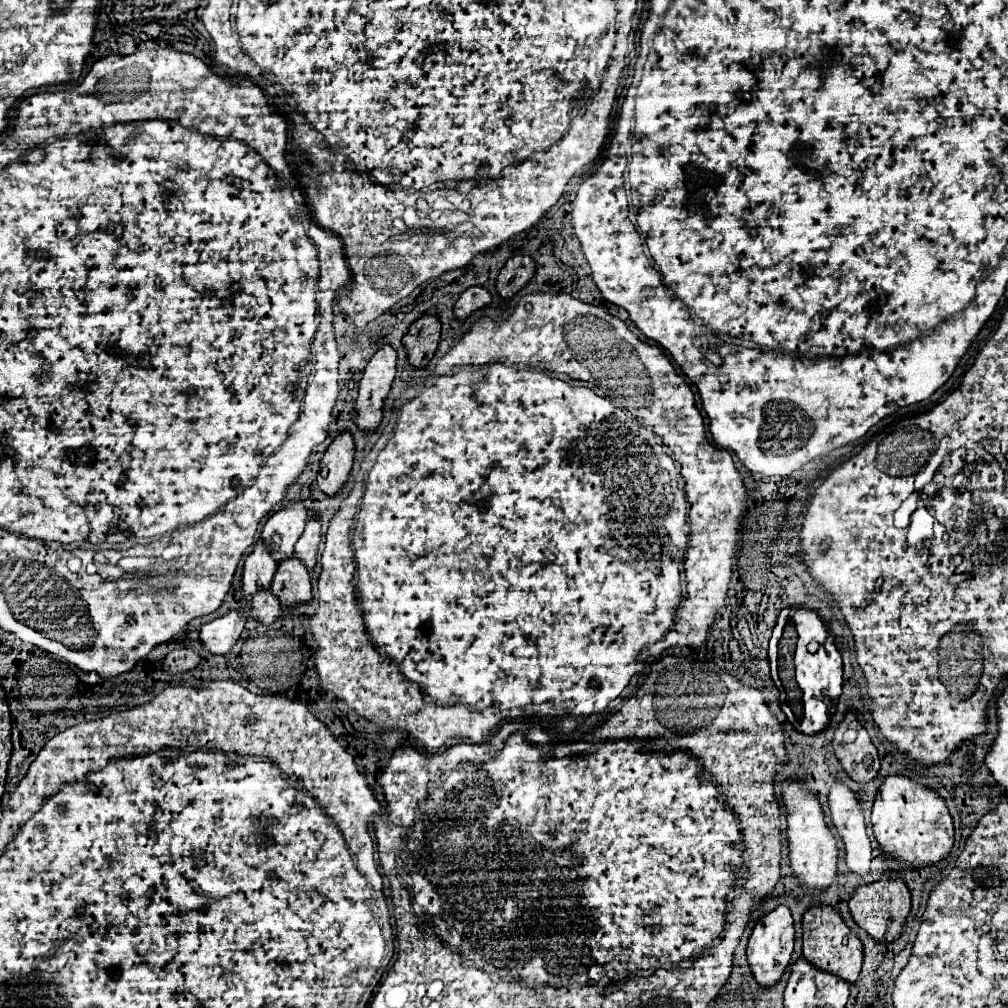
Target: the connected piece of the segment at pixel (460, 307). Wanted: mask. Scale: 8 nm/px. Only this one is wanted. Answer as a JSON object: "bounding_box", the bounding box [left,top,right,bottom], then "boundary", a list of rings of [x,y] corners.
{"bounding_box":[453,286,491,322],"boundary":[[[473,286],[473,288],[465,290],[465,292],[459,296],[459,300],[457,300],[455,308],[453,308],[453,314],[455,314],[455,318],[457,318],[459,322],[463,322],[463,320],[469,318],[475,310],[481,310],[481,308],[485,308],[485,306],[489,306],[489,304],[491,304],[491,294],[489,294],[485,288],[481,288],[481,286]]]}

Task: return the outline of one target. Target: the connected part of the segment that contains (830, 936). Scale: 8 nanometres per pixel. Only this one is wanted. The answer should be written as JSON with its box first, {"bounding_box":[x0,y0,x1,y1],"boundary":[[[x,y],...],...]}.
{"bounding_box":[803,906,863,984],"boundary":[[[817,906],[809,908],[809,912],[803,916],[803,958],[809,960],[809,964],[813,964],[815,968],[853,984],[857,982],[861,972],[863,946],[855,932],[851,932],[847,924],[841,920],[837,910],[829,906]]]}

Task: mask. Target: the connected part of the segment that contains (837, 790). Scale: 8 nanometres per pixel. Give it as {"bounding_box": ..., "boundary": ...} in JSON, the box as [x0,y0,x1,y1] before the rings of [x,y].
{"bounding_box":[829,780,873,878],"boundary":[[[839,780],[829,792],[829,810],[833,826],[845,844],[845,862],[849,872],[861,878],[867,876],[873,856],[863,820],[863,808],[855,794]]]}

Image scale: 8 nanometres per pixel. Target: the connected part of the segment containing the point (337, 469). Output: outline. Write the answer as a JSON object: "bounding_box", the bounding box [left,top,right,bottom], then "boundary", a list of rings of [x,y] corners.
{"bounding_box":[317,432,355,496],"boundary":[[[349,432],[339,434],[327,448],[321,460],[321,472],[317,476],[317,484],[325,496],[335,496],[347,482],[353,464],[353,452],[355,446]]]}

